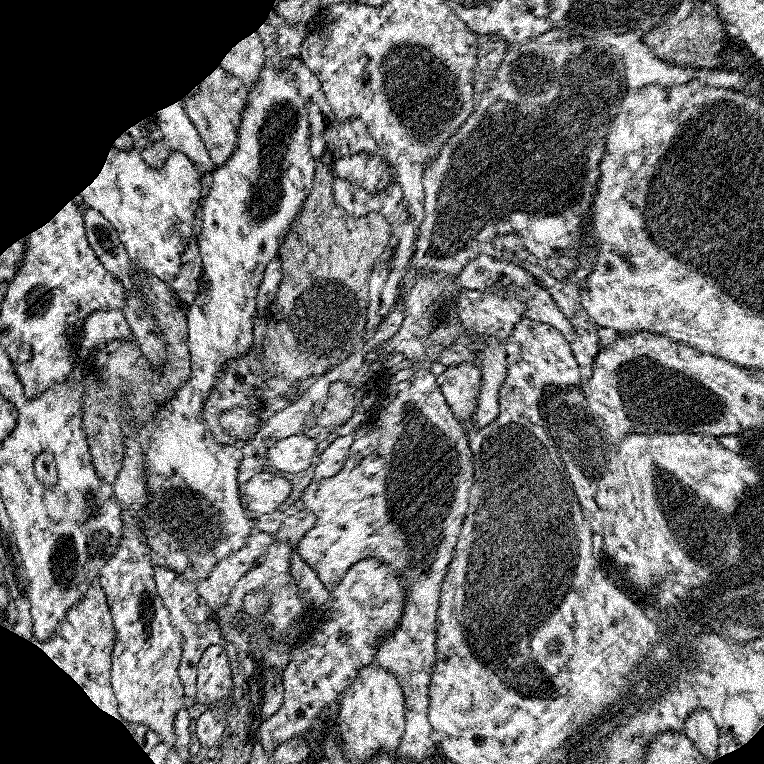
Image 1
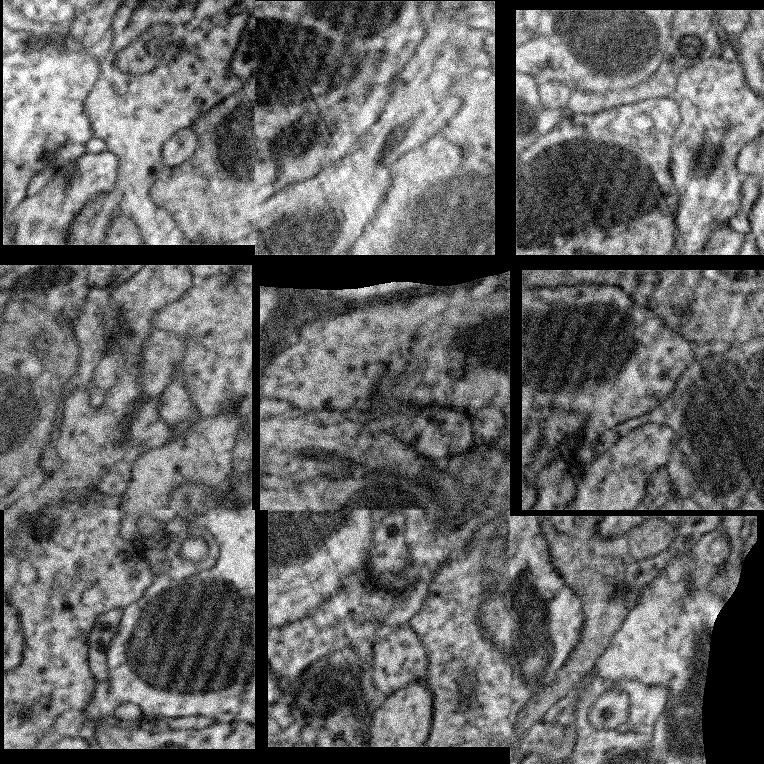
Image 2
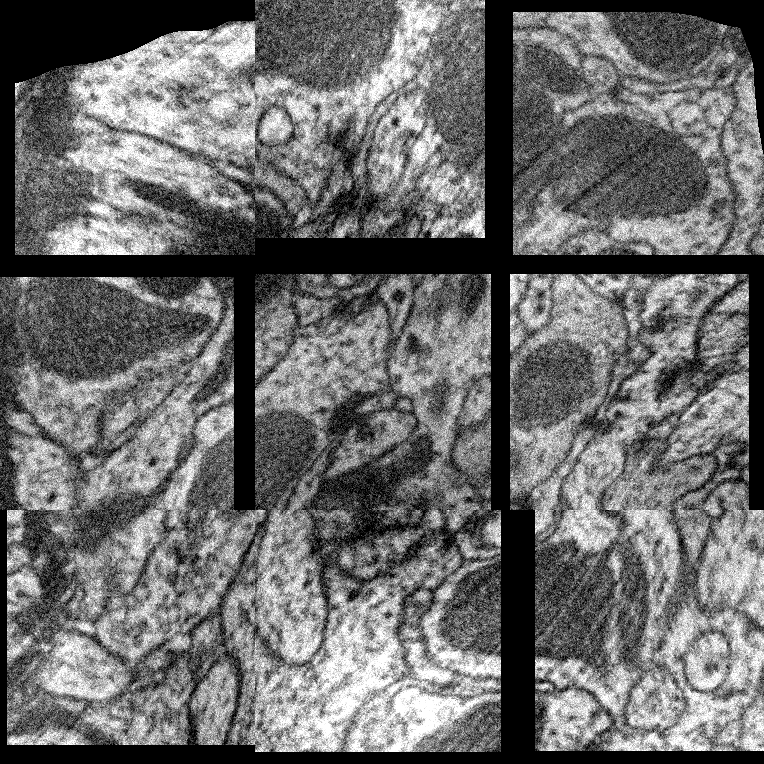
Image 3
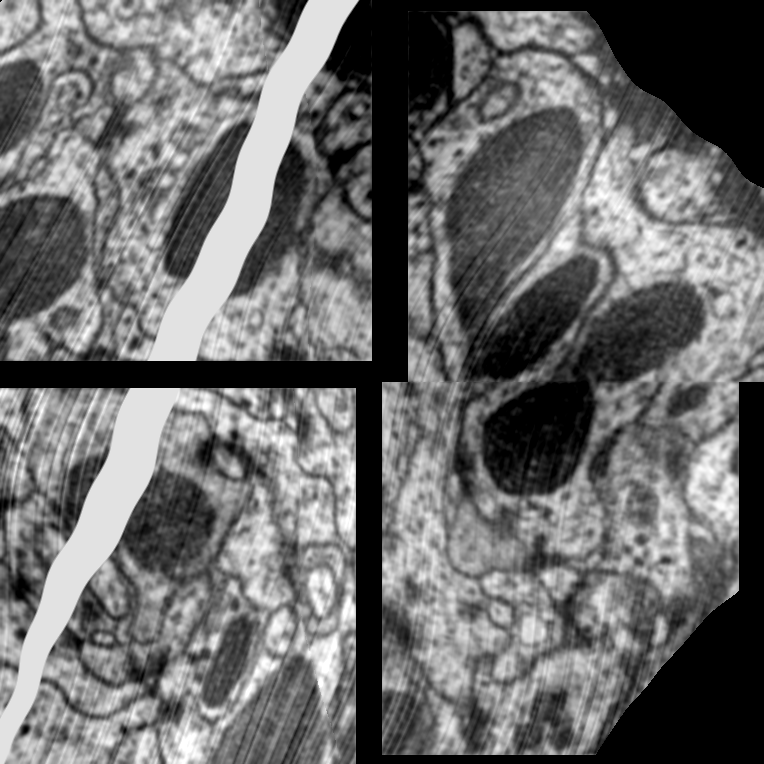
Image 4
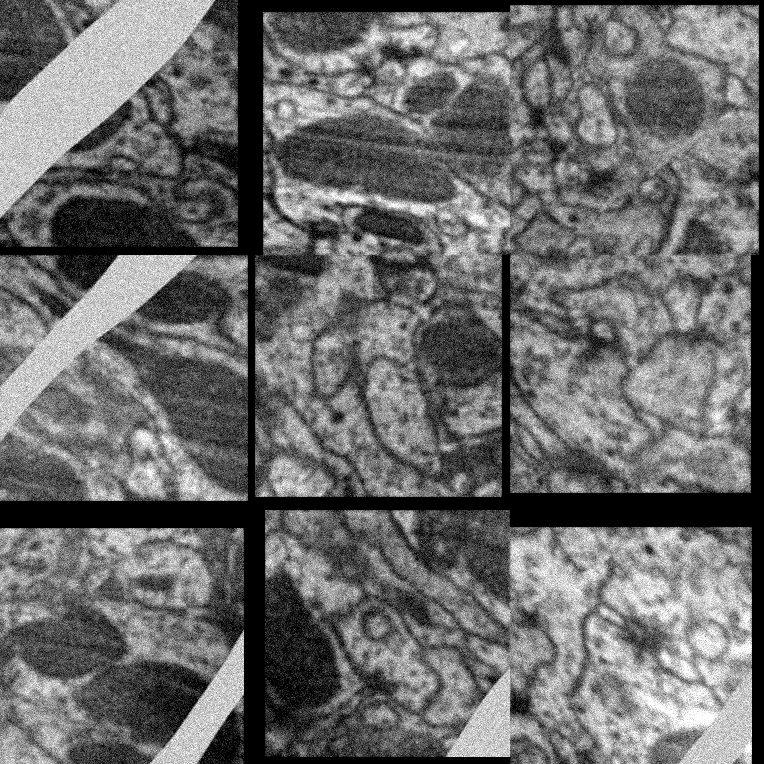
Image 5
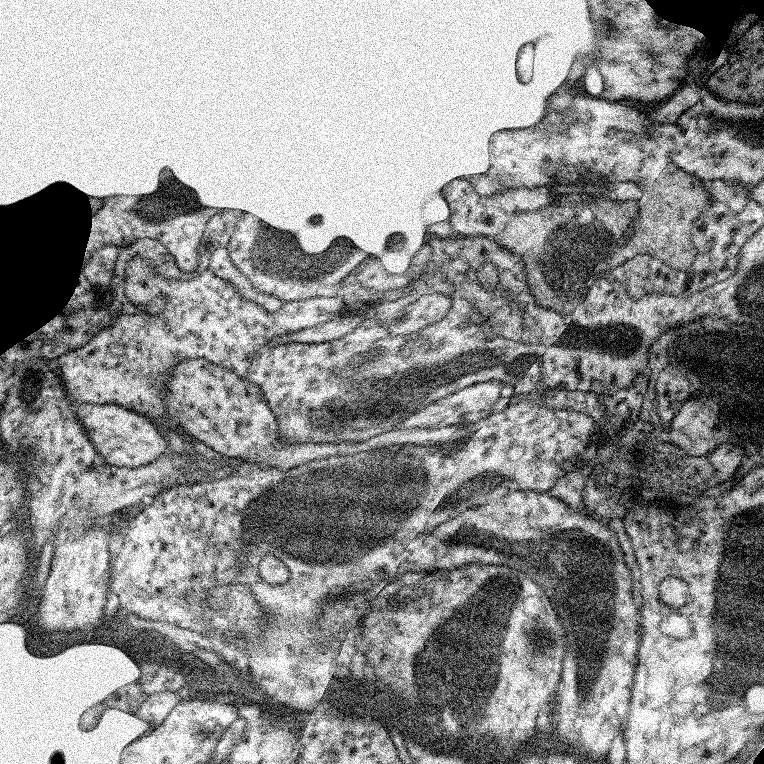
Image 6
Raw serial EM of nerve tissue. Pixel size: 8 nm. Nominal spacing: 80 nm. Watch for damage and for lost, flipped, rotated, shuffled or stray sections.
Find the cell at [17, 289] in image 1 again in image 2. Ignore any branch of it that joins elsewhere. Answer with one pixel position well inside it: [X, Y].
[682, 642]

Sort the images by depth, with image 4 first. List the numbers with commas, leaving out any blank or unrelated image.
4, 5, 2, 3, 6, 1

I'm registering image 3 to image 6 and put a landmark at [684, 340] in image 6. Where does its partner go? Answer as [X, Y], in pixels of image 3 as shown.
[517, 224]

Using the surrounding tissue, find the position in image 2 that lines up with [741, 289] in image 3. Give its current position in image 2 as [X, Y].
[199, 297]

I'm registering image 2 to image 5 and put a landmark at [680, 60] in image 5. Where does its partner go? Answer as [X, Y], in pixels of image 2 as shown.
[226, 106]

